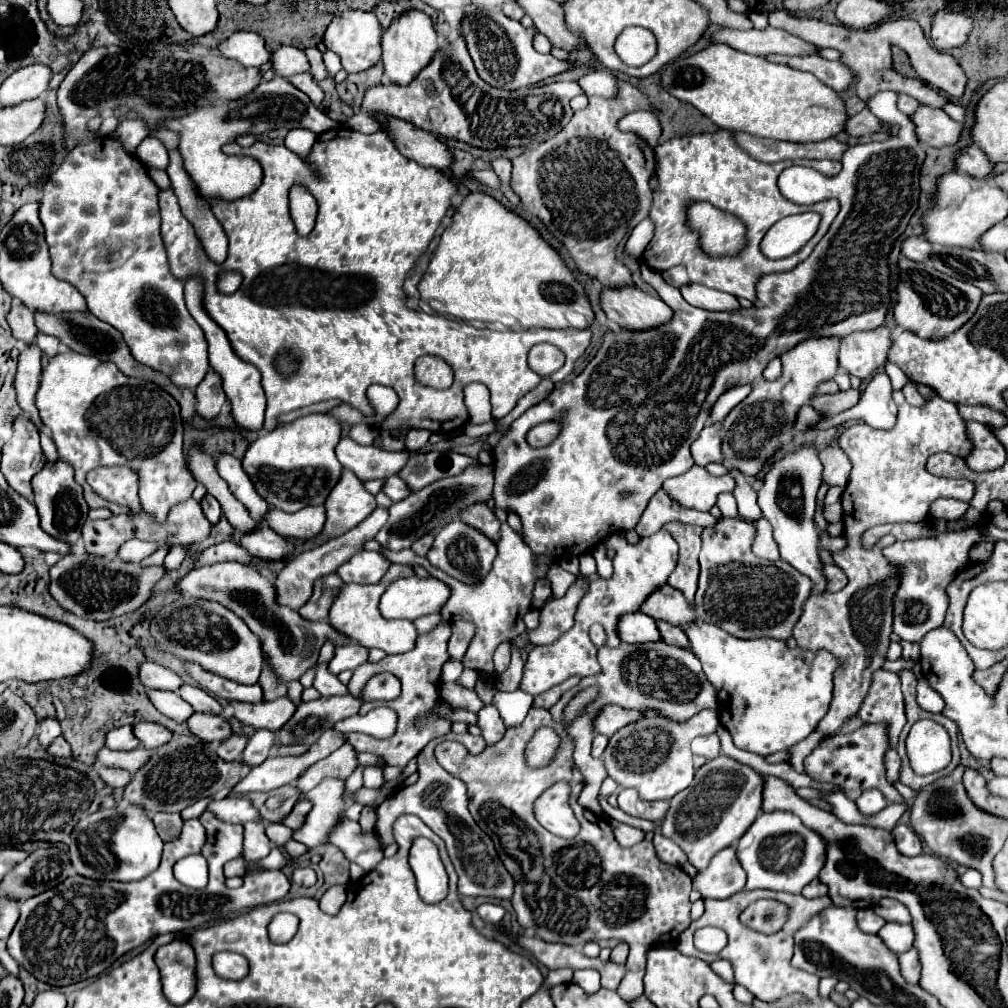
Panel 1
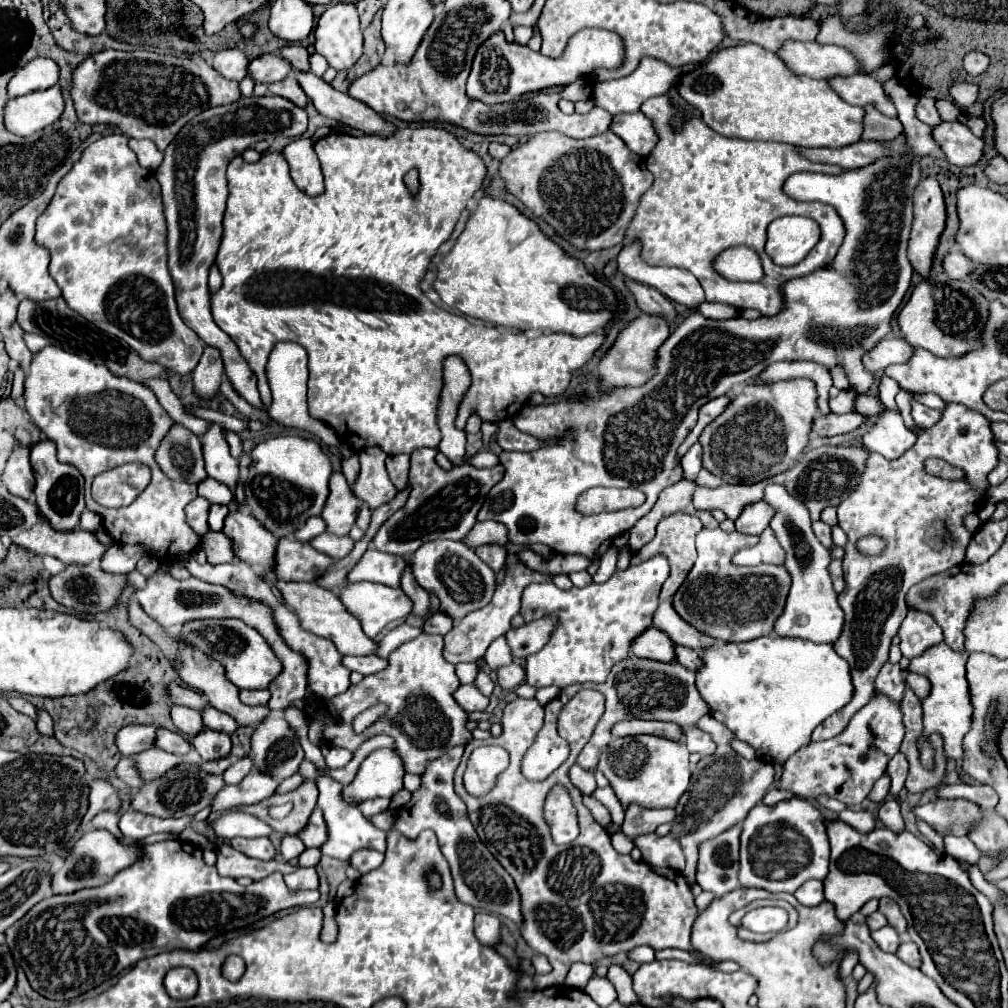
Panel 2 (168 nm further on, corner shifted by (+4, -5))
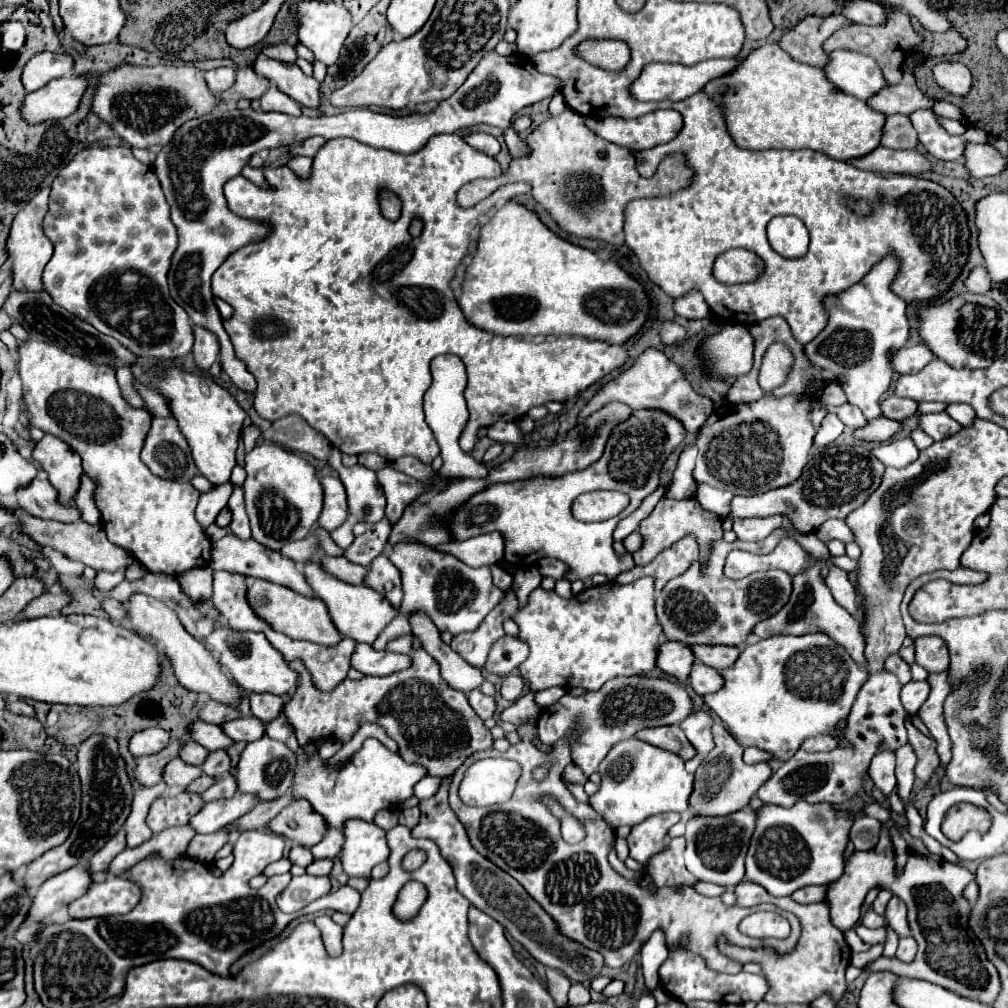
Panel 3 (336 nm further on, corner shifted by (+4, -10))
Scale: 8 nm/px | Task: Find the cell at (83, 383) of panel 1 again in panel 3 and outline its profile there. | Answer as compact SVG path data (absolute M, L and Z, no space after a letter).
M26 341L20 345L20 379L24 401L30 413L30 425L44 433L64 439L80 457L86 475L96 479L96 505L102 513L102 527L112 543L124 547L148 571L180 575L192 567L210 563L212 543L194 517L200 493L190 483L178 483L156 477L140 459L152 415L146 409L134 409L120 393L116 373L108 365L96 365L84 357L70 355L50 343Z

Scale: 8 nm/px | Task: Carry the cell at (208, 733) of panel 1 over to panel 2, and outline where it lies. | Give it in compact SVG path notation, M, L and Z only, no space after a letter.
M206 728L196 738L192 738L192 746L198 750L202 760L218 760L230 754L232 744L230 744L230 736Z

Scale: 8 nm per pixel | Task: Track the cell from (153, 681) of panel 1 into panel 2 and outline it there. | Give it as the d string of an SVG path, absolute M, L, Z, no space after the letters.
M172 686L172 702L194 708L194 710L204 710L208 706L208 700L204 698L204 694L192 688L182 688L182 686Z

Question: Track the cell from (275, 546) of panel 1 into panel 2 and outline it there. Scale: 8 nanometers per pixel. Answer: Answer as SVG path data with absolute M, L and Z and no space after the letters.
M280 538L276 550L276 570L274 574L280 580L302 580L316 582L334 560L310 544L290 538Z

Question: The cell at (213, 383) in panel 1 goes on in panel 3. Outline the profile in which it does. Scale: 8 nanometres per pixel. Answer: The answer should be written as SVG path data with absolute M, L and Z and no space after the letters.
M194 327L194 337L196 341L194 341L192 355L194 355L196 367L202 371L208 371L214 365L214 361L218 359L218 339L216 335L200 327Z

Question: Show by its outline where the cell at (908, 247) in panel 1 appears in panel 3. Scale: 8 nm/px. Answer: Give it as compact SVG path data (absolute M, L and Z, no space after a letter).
M980 265L980 267L974 267L974 269L968 273L964 285L966 285L966 289L972 291L972 293L988 293L988 291L990 291L990 275L988 275L986 267L982 267L982 265Z

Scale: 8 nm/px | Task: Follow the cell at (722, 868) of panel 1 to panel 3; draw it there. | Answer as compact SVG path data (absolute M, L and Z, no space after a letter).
M738 811L726 817L692 817L686 823L686 867L698 881L710 881L734 889L744 881L744 855L754 831L754 811Z

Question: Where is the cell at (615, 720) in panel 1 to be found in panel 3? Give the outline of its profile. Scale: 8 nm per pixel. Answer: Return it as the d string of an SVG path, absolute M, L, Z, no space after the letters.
M678 725L644 729L644 731L638 731L634 737L640 739L640 741L646 741L646 743L650 743L650 745L656 745L656 747L668 749L668 751L680 755L684 761L688 761L688 759L692 759L692 757L696 755L694 747L688 743L684 731L680 731Z

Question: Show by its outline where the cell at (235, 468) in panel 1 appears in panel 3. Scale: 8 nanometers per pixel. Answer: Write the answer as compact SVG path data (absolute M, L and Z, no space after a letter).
M176 367L168 369L166 373L162 373L162 369L152 369L150 375L154 377L152 387L156 387L158 393L162 393L170 401L172 415L176 417L180 431L188 439L198 471L214 485L228 483L232 467L236 465L234 453L238 447L242 421L246 417L242 407L226 389L216 385L212 377L184 373Z

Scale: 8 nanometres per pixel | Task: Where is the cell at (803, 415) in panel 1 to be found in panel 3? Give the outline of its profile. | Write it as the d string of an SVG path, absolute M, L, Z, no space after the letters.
M880 417L880 419L872 419L868 421L864 427L860 427L860 431L852 431L852 437L860 439L860 441L874 441L874 443L882 443L888 441L902 425L898 421Z

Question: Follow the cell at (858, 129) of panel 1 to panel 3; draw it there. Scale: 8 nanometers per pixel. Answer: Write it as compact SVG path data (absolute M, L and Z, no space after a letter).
M890 115L884 123L882 145L890 149L914 149L916 147L916 133L906 115Z

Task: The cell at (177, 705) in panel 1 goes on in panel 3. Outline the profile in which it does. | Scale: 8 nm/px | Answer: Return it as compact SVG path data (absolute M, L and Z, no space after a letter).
M196 721L196 723L188 723L192 727L192 739L196 743L200 743L202 747L206 747L208 751L216 751L216 749L226 749L230 747L234 741L230 737L224 735L224 731L218 725L212 723L204 723L204 721Z

